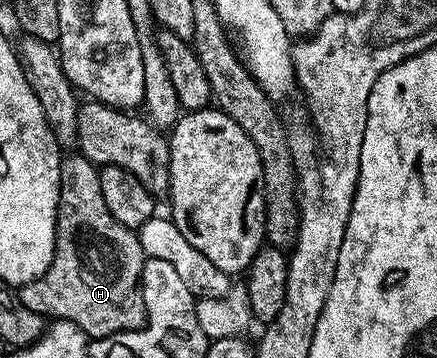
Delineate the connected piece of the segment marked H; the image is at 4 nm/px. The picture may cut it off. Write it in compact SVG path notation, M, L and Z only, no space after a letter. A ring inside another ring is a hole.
M79 155L65 156L60 163L54 259L42 277L22 286L26 307L45 318L72 321L90 339L143 330L148 321L140 290L145 260L139 234L118 223L106 207L97 165Z

